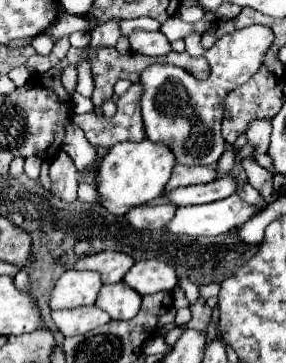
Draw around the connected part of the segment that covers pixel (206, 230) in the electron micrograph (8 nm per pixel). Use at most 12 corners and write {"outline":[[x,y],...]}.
{"outline":[[237,193],[177,207],[171,235],[221,235],[257,213]]}

